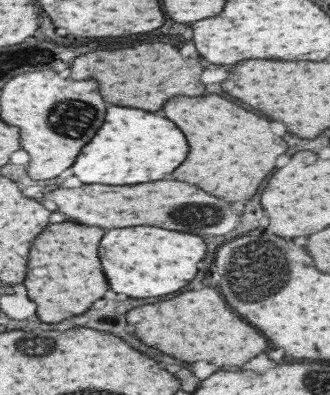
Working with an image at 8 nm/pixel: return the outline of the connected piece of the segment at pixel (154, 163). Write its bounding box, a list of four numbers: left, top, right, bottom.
[71,105,185,185]

